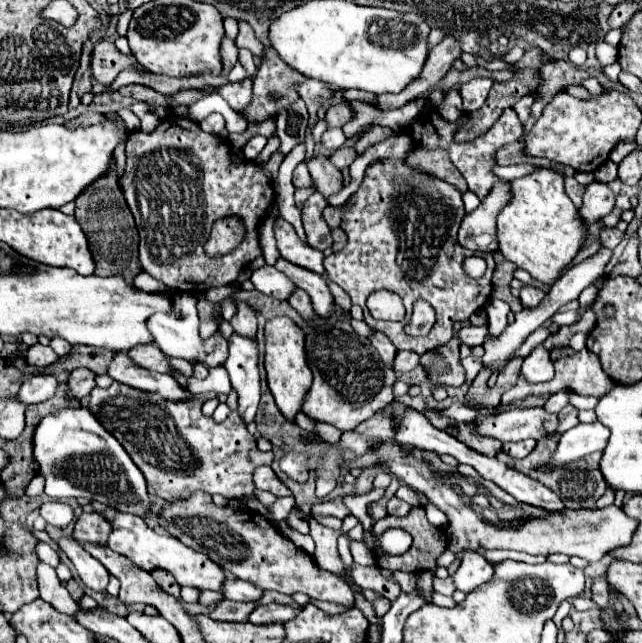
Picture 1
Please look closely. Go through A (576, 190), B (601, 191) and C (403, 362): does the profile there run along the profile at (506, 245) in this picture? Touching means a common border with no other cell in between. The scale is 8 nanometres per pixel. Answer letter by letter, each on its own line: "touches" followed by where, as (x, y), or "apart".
A: touches (568, 195)
B: touches (583, 219)
C: apart

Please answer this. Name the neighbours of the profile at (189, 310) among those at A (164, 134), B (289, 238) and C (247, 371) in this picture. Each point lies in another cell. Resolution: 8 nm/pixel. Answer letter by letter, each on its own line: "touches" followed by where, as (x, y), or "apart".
A: touches (182, 291)
B: apart
C: touches (227, 354)

